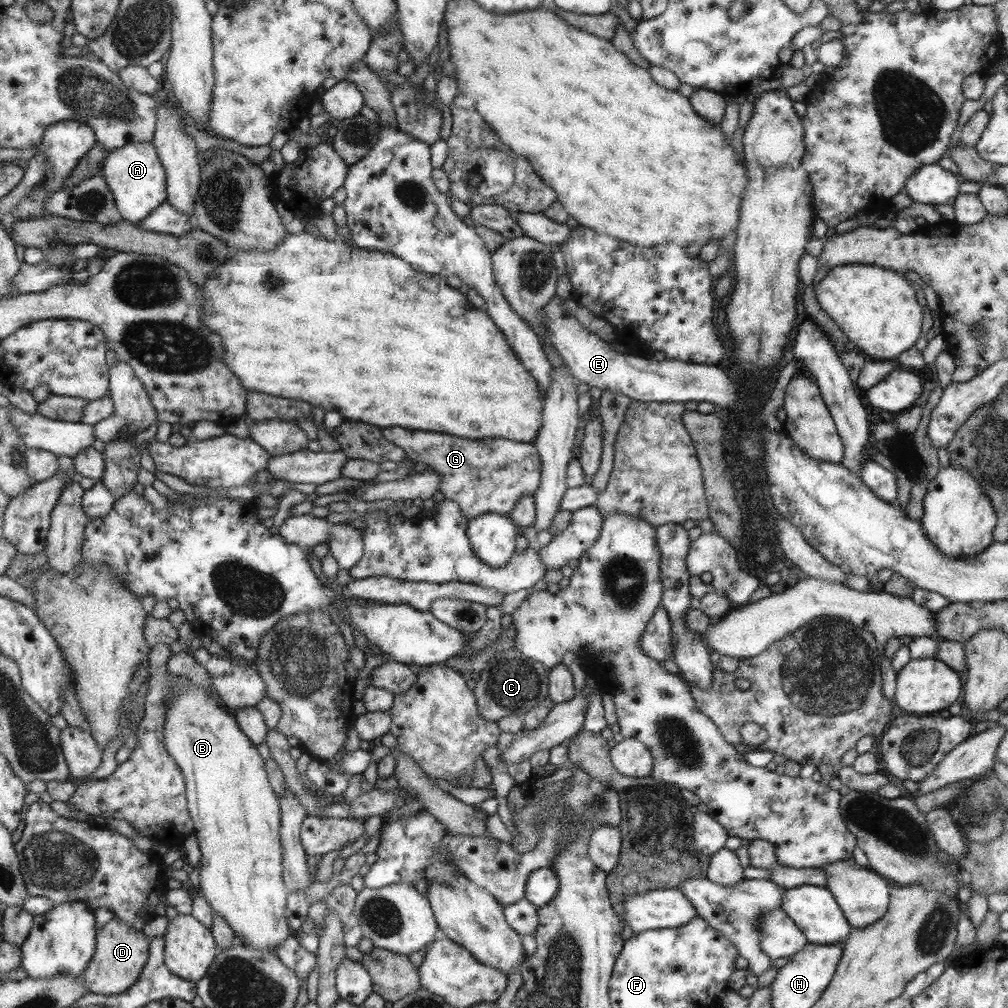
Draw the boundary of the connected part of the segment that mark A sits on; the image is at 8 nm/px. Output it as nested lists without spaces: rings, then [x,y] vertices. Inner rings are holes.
[[[150,141],[127,144],[119,150],[110,151],[102,173],[116,198],[122,218],[134,225],[141,223],[154,208],[165,202],[165,173],[161,168],[156,148]]]

